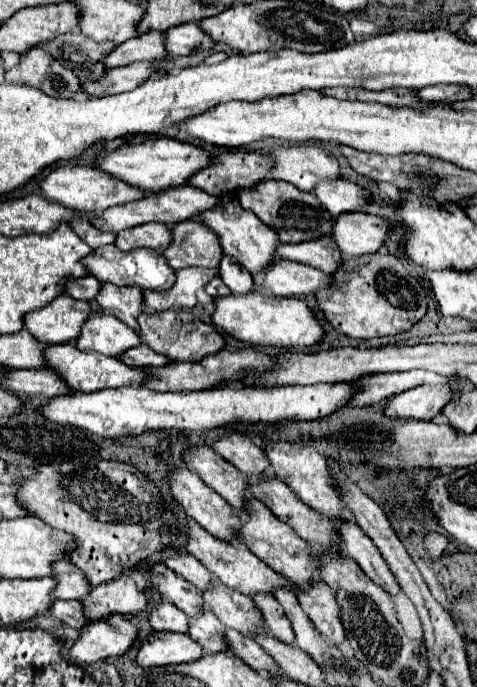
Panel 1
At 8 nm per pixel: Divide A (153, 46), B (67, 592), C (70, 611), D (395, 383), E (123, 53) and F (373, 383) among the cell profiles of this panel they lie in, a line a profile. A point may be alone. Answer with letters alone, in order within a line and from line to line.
A E
B
C
D F

